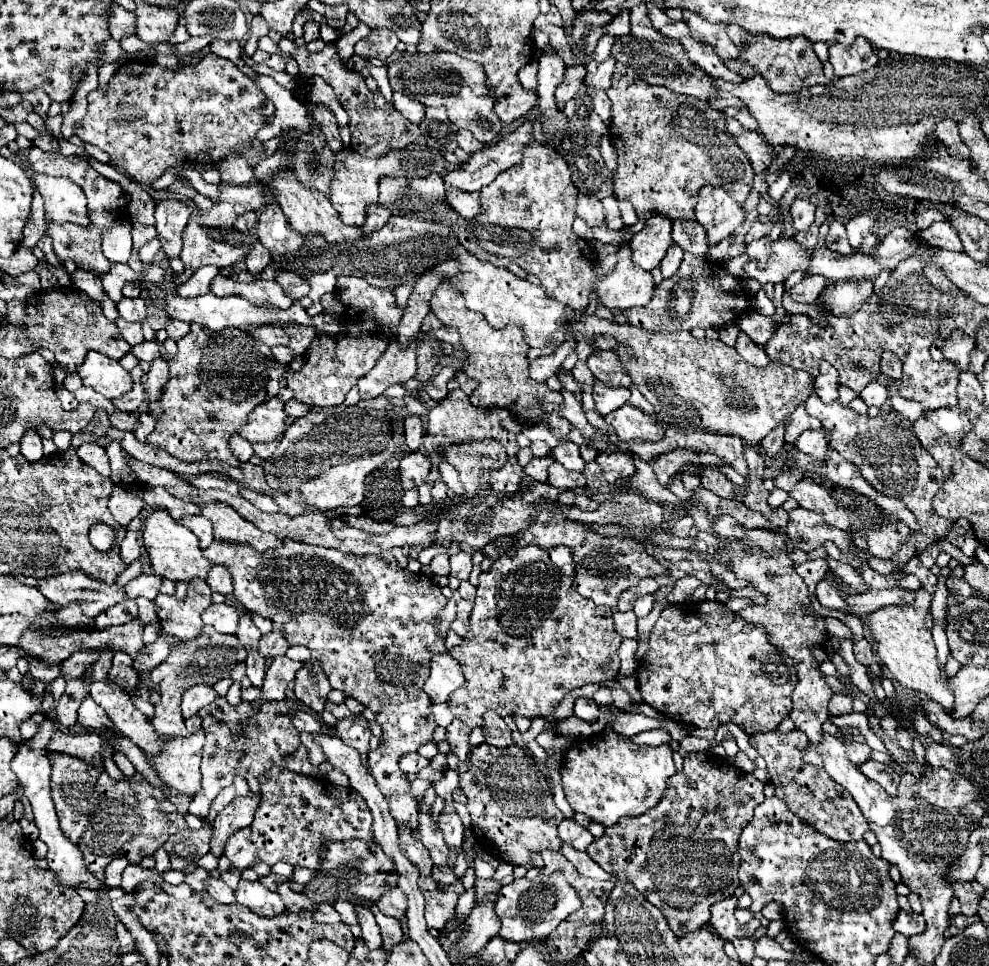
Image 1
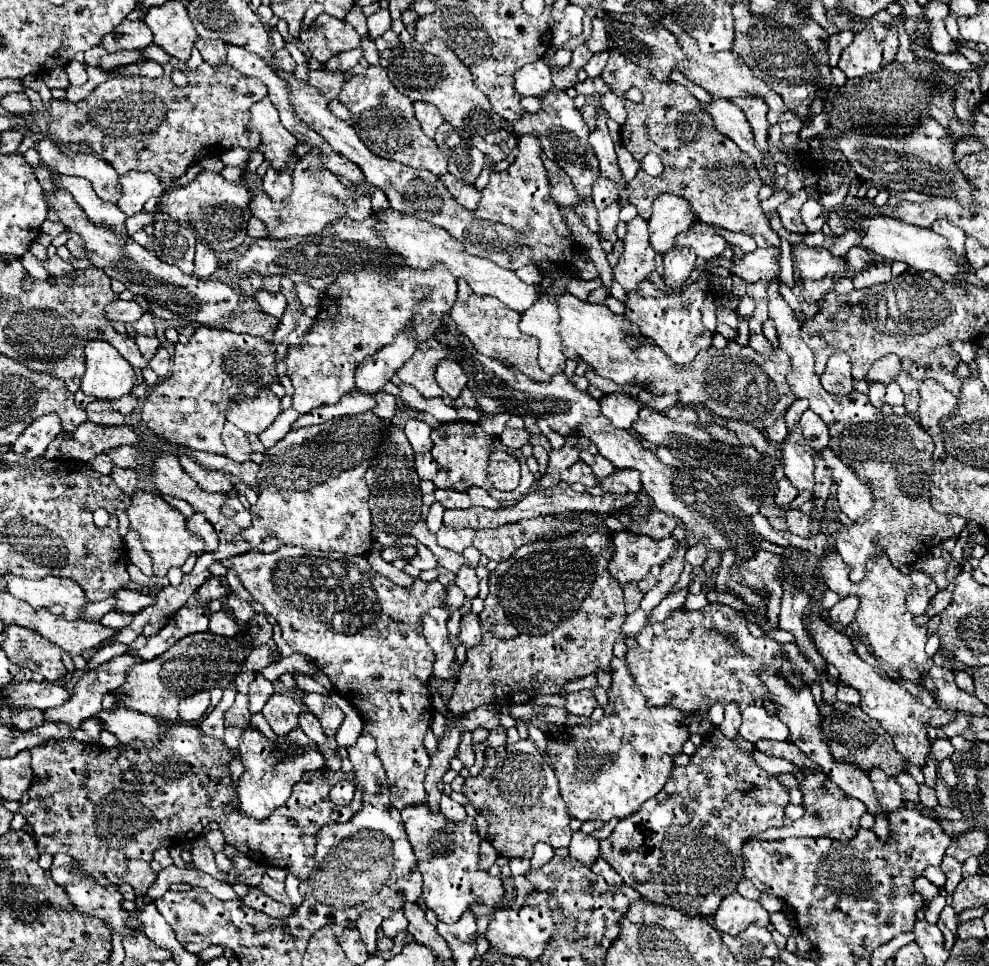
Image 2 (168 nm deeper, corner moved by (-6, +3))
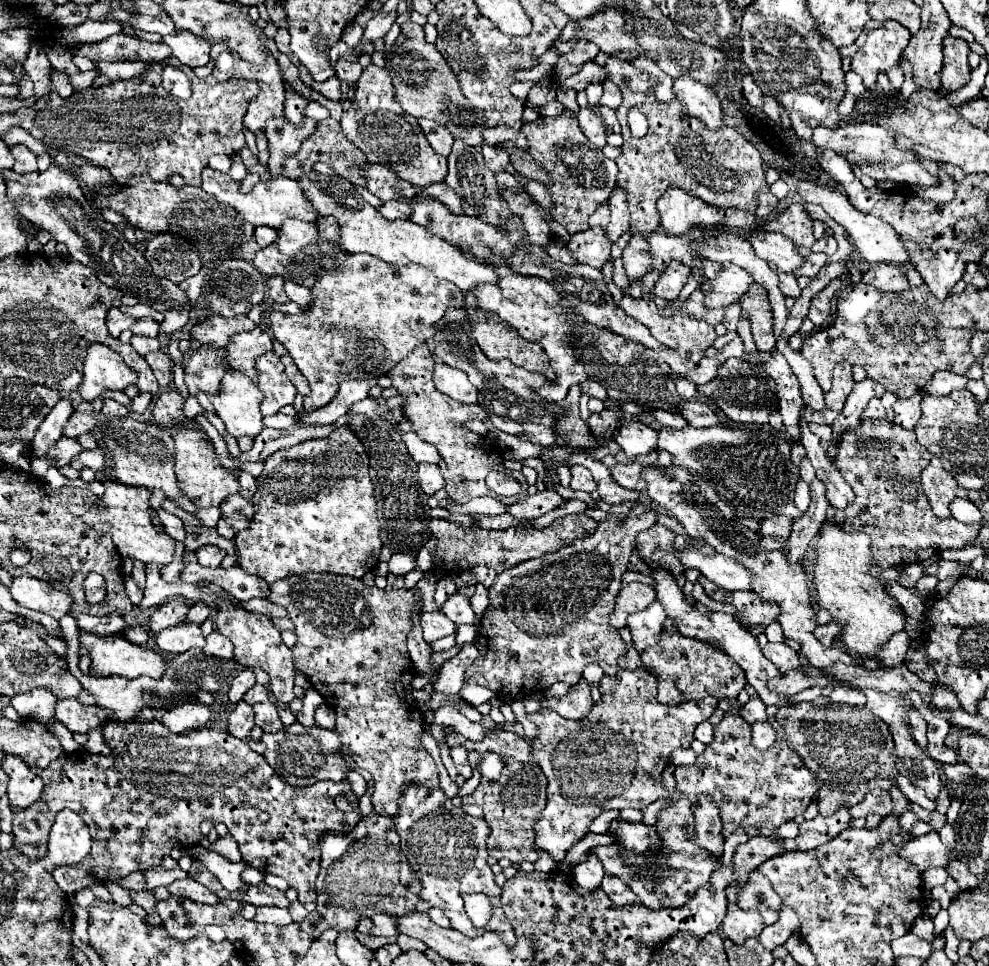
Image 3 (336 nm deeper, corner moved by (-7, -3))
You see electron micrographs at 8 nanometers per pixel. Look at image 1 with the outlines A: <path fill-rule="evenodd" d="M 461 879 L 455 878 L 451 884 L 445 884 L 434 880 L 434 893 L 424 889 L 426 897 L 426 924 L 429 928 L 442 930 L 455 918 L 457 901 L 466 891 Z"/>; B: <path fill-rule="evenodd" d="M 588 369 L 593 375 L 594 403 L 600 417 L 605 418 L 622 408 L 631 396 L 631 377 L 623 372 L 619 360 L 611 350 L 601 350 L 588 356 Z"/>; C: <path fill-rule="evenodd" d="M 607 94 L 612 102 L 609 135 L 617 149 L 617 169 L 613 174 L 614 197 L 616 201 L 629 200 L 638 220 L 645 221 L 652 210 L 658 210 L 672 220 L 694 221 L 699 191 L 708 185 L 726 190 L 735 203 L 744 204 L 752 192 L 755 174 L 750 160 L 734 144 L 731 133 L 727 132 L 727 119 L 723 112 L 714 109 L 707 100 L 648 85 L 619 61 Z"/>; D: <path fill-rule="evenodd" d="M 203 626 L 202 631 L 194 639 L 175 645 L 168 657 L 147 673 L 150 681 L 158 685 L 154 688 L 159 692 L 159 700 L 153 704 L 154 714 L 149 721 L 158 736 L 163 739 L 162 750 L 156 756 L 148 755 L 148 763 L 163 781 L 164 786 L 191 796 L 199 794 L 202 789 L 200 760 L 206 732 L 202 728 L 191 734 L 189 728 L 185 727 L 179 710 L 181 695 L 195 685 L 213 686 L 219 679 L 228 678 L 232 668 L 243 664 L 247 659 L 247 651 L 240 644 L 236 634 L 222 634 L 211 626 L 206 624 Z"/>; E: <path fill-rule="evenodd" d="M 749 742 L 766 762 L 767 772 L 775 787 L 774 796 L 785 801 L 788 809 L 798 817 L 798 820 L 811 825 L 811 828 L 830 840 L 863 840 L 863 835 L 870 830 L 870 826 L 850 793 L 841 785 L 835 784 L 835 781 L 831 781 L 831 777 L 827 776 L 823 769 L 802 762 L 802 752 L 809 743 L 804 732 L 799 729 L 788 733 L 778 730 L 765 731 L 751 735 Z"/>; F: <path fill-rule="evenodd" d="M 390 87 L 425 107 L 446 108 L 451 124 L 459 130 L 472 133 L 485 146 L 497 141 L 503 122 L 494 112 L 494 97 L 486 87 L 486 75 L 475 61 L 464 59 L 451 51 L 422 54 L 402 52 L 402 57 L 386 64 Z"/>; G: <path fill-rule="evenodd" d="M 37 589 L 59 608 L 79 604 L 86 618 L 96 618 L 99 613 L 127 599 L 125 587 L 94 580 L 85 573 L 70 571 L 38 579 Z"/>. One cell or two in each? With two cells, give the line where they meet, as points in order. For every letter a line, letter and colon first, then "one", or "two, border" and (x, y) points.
A: one
B: two, border (594, 381), (598, 380), (611, 387), (628, 388)
C: one
D: two, border (190, 734), (176, 737), (163, 740)
E: one
F: one
G: one

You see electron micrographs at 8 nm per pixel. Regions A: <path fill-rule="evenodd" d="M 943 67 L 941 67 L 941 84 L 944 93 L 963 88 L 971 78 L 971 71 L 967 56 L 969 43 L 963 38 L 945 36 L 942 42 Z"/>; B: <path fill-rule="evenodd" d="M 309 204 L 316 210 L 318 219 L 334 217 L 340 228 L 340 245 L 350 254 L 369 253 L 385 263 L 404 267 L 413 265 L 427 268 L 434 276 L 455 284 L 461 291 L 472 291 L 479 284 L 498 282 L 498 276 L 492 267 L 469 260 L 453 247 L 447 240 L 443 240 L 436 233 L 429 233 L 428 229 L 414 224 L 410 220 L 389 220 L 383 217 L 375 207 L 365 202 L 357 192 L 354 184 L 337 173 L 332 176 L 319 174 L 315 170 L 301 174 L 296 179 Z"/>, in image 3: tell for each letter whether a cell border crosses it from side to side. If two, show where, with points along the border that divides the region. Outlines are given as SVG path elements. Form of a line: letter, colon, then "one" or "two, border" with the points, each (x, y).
A: one
B: one

